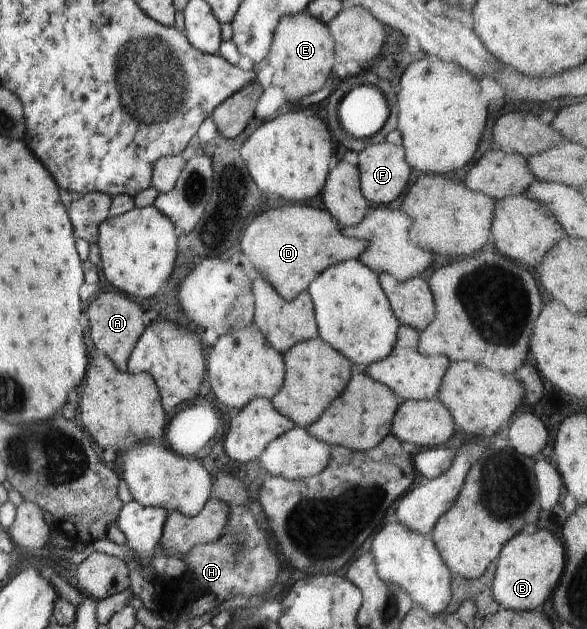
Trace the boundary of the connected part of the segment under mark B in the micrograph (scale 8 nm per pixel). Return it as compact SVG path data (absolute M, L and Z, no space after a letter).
M538 529L533 534L520 532L506 542L498 556L492 596L500 608L522 612L539 610L556 590L565 564L565 547L547 529Z

